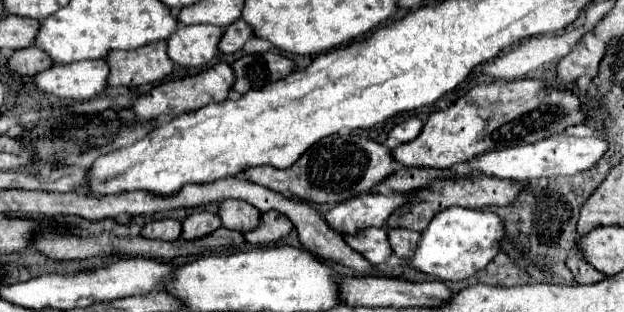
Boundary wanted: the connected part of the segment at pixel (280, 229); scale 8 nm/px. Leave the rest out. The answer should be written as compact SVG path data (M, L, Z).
M265 212L259 218L259 226L255 230L243 232L243 238L249 244L275 244L281 238L285 238L293 230L293 224L287 216L279 212Z

